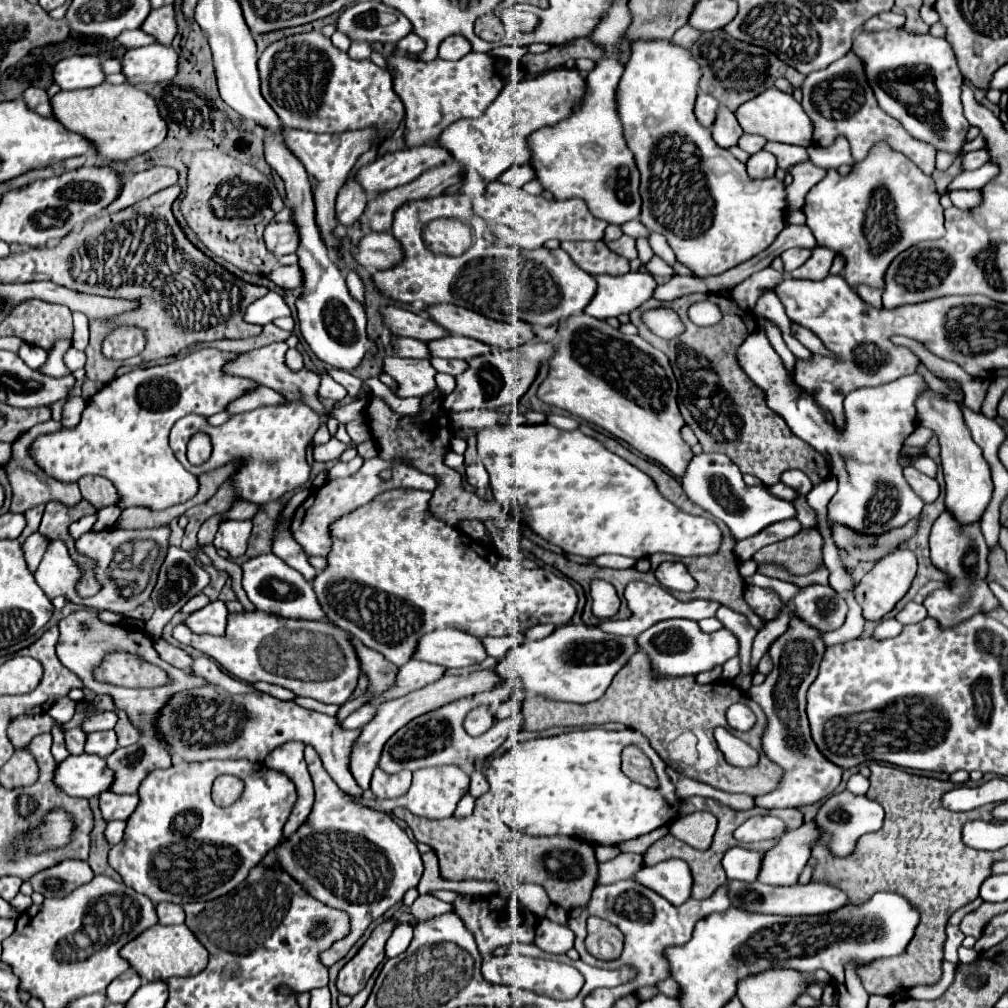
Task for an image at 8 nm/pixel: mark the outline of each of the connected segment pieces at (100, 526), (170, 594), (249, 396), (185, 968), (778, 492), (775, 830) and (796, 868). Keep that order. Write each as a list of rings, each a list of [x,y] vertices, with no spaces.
[[[106,507],[106,509],[100,509],[98,513],[96,513],[96,523],[94,523],[94,527],[92,527],[92,531],[94,533],[100,533],[100,531],[106,531],[106,529],[110,529],[114,523],[116,523],[116,519],[118,519],[118,515],[120,515],[120,509],[116,509],[116,507]]]
[[[170,545],[170,547],[168,547],[168,555],[166,555],[162,567],[160,567],[156,587],[154,587],[154,591],[152,591],[154,615],[152,615],[150,621],[146,621],[146,625],[144,625],[144,631],[148,633],[148,637],[150,637],[152,641],[160,639],[162,627],[164,627],[194,595],[198,595],[208,583],[210,583],[208,573],[194,561],[194,557],[192,557],[188,551],[184,551],[182,547]]]
[[[256,387],[256,389],[250,389],[248,393],[240,395],[234,399],[234,403],[228,403],[226,411],[228,413],[244,413],[244,411],[252,411],[256,407],[262,407],[262,405],[276,405],[276,403],[282,403],[284,397],[268,387]]]
[[[154,925],[146,931],[142,931],[136,939],[126,943],[120,949],[120,957],[130,963],[130,967],[144,979],[144,981],[166,981],[168,977],[188,977],[200,973],[206,963],[208,955],[204,947],[198,943],[198,939],[192,935],[192,931],[186,925]]]
[[[781,482],[768,487],[768,490],[772,495],[786,501],[792,501],[798,495],[794,489],[784,485]]]
[[[750,817],[748,821],[744,821],[744,825],[740,825],[734,831],[734,837],[738,841],[750,843],[750,841],[760,841],[760,839],[770,839],[784,833],[784,823],[780,823],[780,819],[776,817]]]
[[[804,823],[802,827],[784,833],[778,845],[764,855],[758,881],[772,887],[796,885],[798,875],[810,859],[810,841],[814,837],[814,823]]]

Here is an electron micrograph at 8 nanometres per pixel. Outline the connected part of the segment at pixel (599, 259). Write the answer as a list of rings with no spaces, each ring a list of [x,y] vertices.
[[[602,240],[564,241],[560,247],[590,275],[618,276],[630,270],[629,261],[611,251]]]

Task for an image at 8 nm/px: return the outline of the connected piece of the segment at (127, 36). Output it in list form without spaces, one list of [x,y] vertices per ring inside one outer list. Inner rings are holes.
[[[134,29],[134,31],[124,31],[120,33],[116,39],[114,39],[118,45],[126,47],[126,49],[132,49],[132,47],[140,47],[140,45],[148,45],[154,41],[154,37],[146,35],[144,31],[140,29]]]

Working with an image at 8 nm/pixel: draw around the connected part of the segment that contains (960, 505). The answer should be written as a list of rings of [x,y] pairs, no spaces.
[[[926,385],[920,391],[914,407],[916,407],[918,425],[932,429],[940,443],[942,469],[944,469],[944,479],[946,479],[946,509],[952,511],[960,523],[978,521],[984,513],[984,507],[988,505],[988,501],[992,497],[990,467],[988,467],[986,459],[982,457],[980,447],[972,441],[958,403],[946,399],[942,393],[932,391]]]

